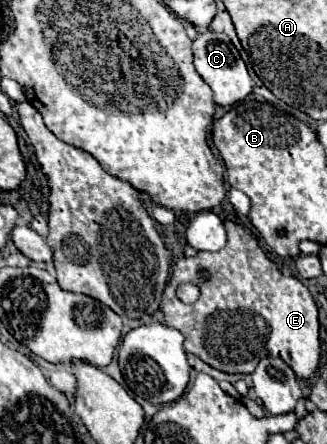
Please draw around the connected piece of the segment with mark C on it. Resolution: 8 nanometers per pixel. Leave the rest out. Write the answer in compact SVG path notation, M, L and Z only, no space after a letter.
M210 29L200 33L194 39L194 65L196 65L196 71L200 73L200 77L210 85L210 89L214 93L214 101L218 105L226 107L236 101L242 101L254 89L254 81L248 73L248 67L226 33L216 33Z

